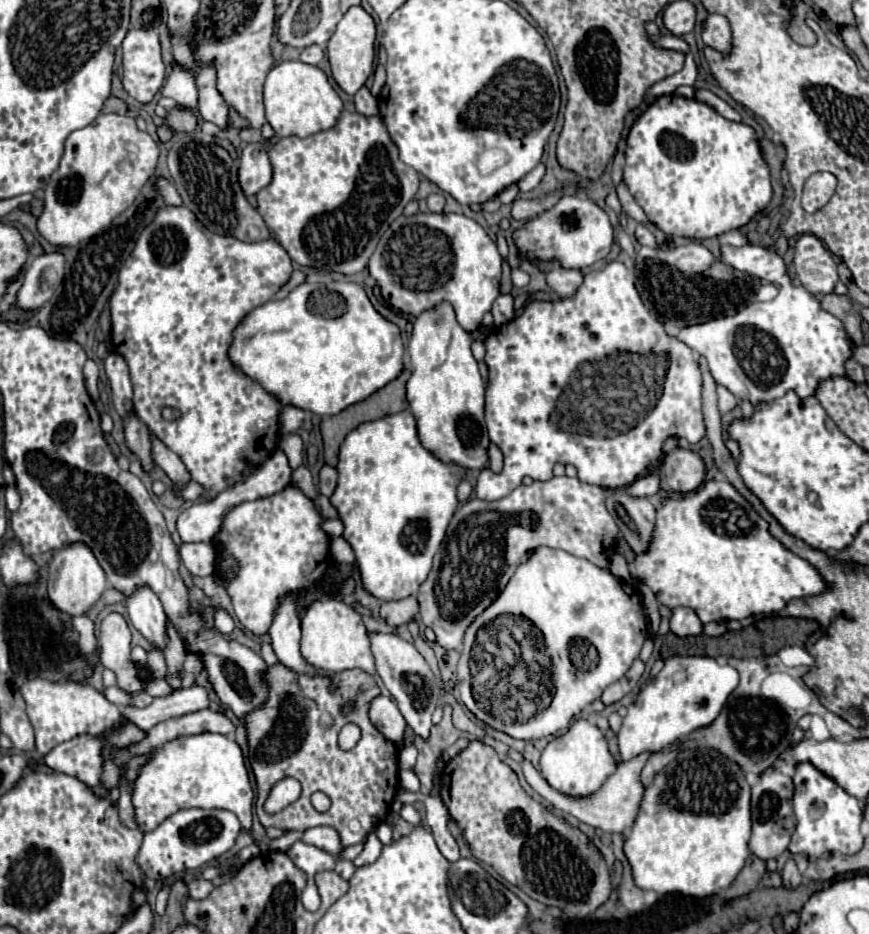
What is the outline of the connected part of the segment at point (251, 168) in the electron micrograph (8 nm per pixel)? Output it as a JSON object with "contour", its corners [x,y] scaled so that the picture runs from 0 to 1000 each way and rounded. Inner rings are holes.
{"contour":[[[283,154],[276,165],[274,195],[283,210],[292,210],[306,197],[311,197],[313,178],[301,154]]]}

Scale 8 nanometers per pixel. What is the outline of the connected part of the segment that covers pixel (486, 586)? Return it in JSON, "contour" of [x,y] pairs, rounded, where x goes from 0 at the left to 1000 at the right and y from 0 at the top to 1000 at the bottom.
{"contour":[[[638,510],[631,516],[614,514],[610,520],[596,520],[578,535],[557,537],[543,533],[532,540],[522,548],[513,576],[499,595],[499,608],[479,638],[483,664],[499,675],[502,687],[511,696],[529,696],[536,672],[580,632],[594,608],[608,597],[608,589],[617,585],[644,587],[700,608],[711,563],[702,555],[695,535],[690,520],[670,518],[665,512]]]}

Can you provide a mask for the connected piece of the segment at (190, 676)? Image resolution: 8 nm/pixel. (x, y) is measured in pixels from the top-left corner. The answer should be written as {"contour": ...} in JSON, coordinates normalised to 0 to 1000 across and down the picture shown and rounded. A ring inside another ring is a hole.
{"contour":[[[219,700],[219,702],[214,702],[212,717],[214,717],[214,726],[209,726],[209,730],[207,730],[207,737],[216,737],[216,734],[223,730],[226,722],[230,722],[230,719],[232,719],[232,717],[230,717],[230,709],[228,709],[226,700]]]}

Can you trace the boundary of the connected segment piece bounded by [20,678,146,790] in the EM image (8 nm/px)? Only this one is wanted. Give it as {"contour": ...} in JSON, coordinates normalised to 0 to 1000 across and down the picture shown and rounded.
{"contour":[[[39,726],[39,728],[30,728],[23,737],[25,747],[30,752],[30,764],[39,777],[41,784],[41,803],[44,807],[53,807],[58,805],[64,797],[83,792],[90,786],[108,786],[108,788],[117,788],[122,786],[127,779],[131,779],[133,775],[138,775],[138,779],[124,790],[122,799],[120,799],[120,829],[117,829],[117,837],[120,844],[127,846],[129,842],[136,842],[136,831],[138,824],[133,822],[133,818],[124,812],[124,805],[129,799],[147,799],[152,794],[159,794],[168,788],[168,784],[159,782],[152,775],[145,775],[140,771],[138,758],[129,752],[122,749],[122,745],[117,741],[113,741],[108,734],[104,732],[94,732],[94,730],[83,730],[83,728],[53,728],[53,726]]]}

